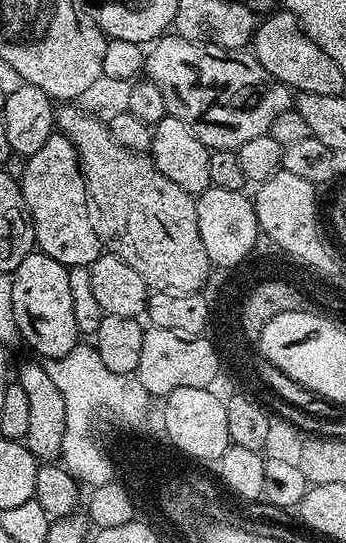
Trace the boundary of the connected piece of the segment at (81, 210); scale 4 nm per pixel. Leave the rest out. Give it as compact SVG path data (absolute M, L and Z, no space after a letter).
M56 131L49 139L45 139L45 147L41 147L37 155L27 158L21 188L27 210L31 212L38 252L68 267L89 267L104 252L103 243L97 231L93 231L93 223L89 219L85 179L70 137Z

